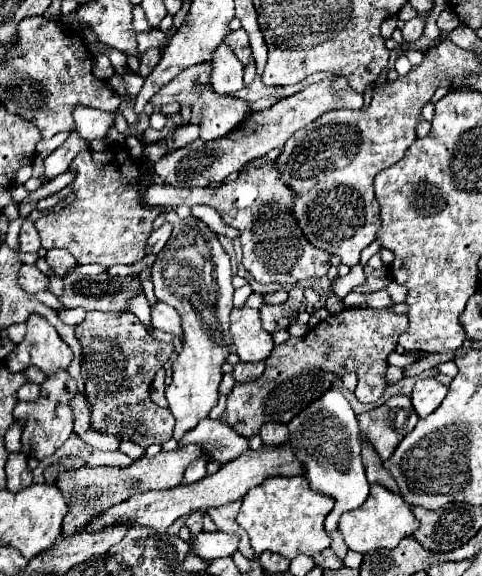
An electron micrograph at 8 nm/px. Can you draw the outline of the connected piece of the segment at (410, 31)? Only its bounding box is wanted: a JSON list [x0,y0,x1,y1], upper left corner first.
[401,17,423,43]

